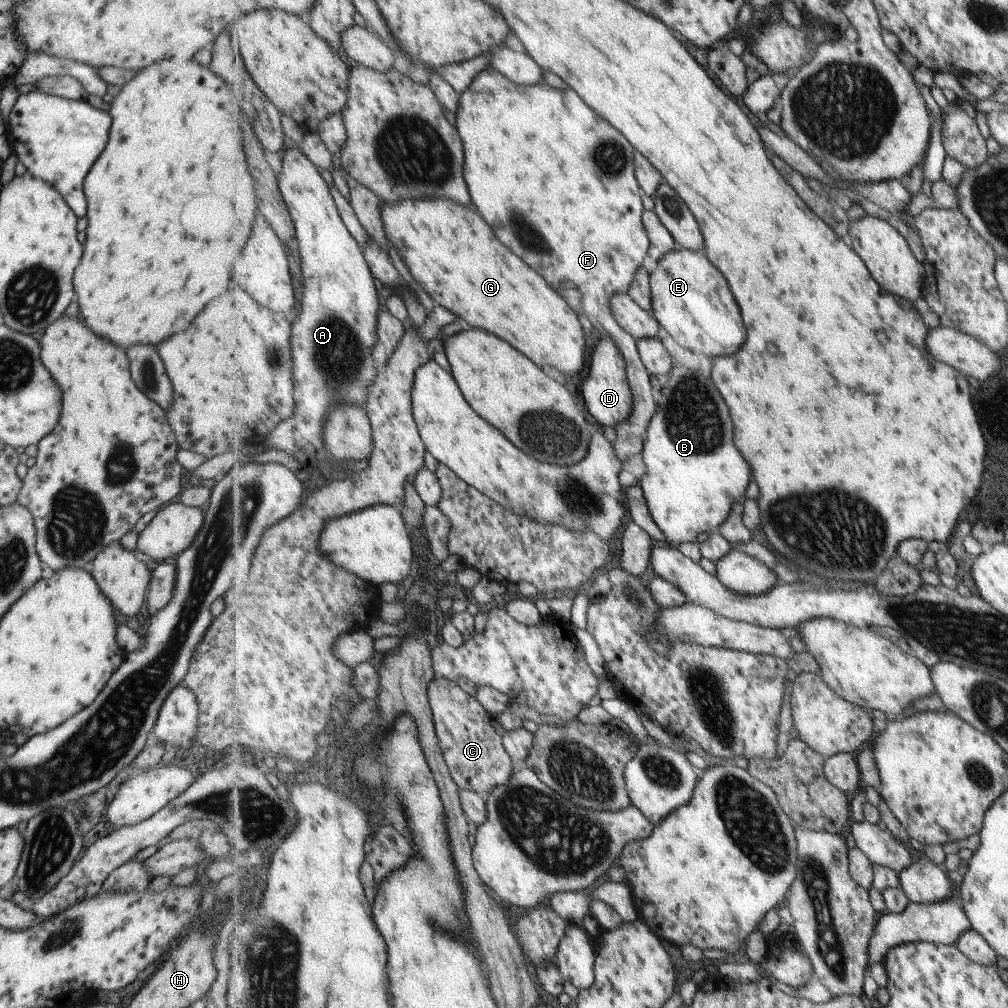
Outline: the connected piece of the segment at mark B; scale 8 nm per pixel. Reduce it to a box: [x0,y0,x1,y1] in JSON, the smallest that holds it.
[640,365,749,546]

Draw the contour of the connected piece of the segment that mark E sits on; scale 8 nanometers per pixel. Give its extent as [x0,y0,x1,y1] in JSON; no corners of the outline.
[650,248,747,356]

